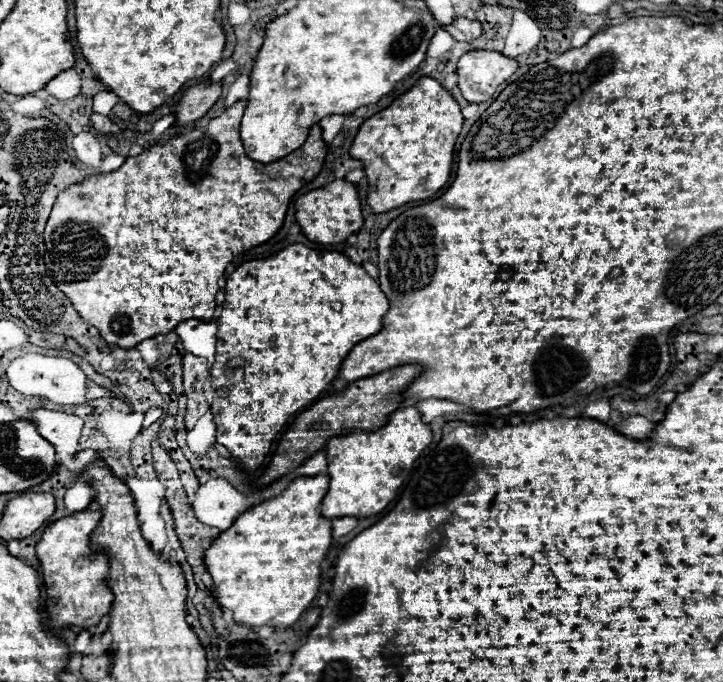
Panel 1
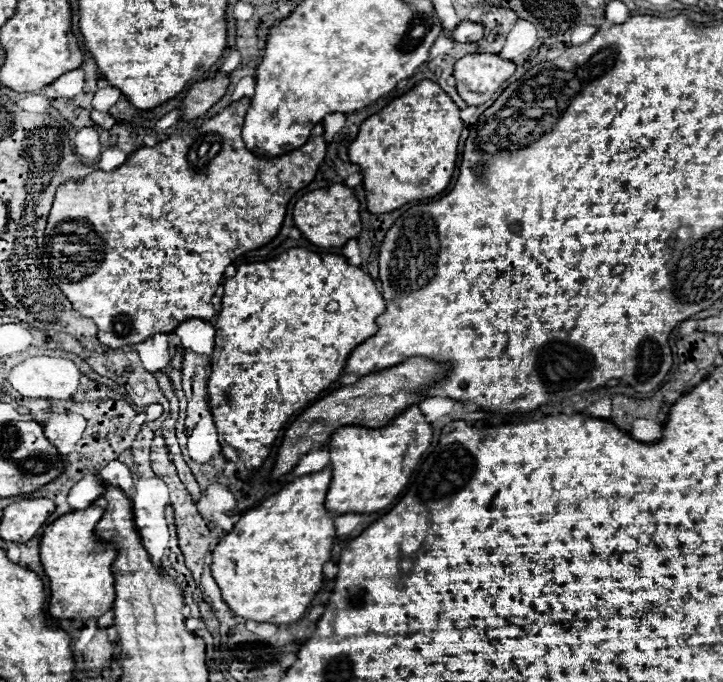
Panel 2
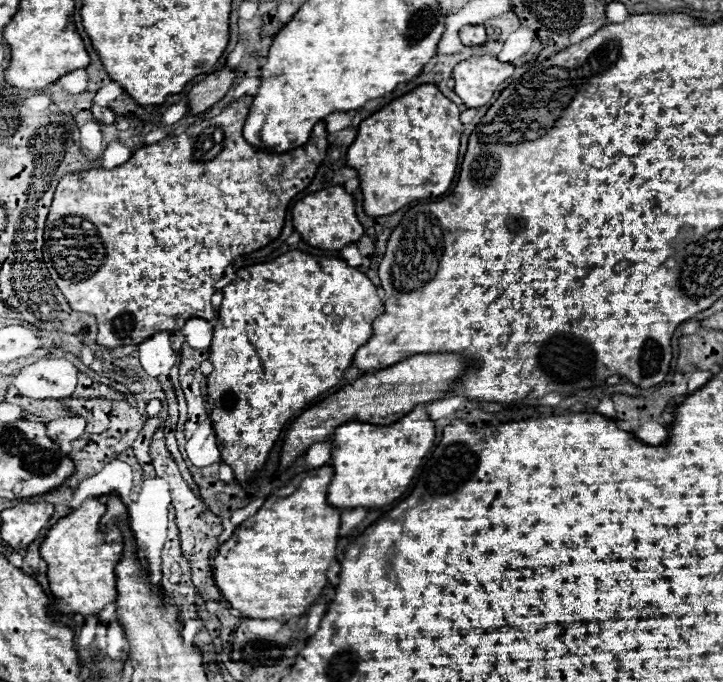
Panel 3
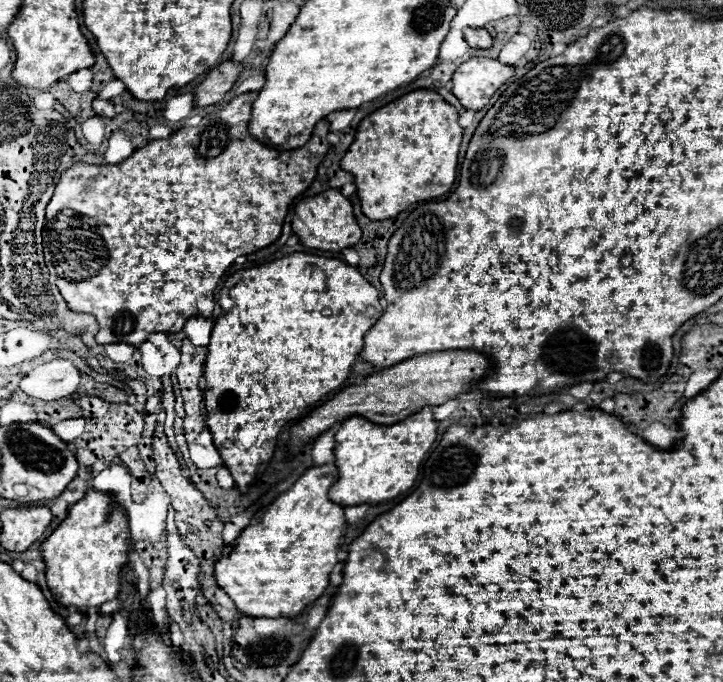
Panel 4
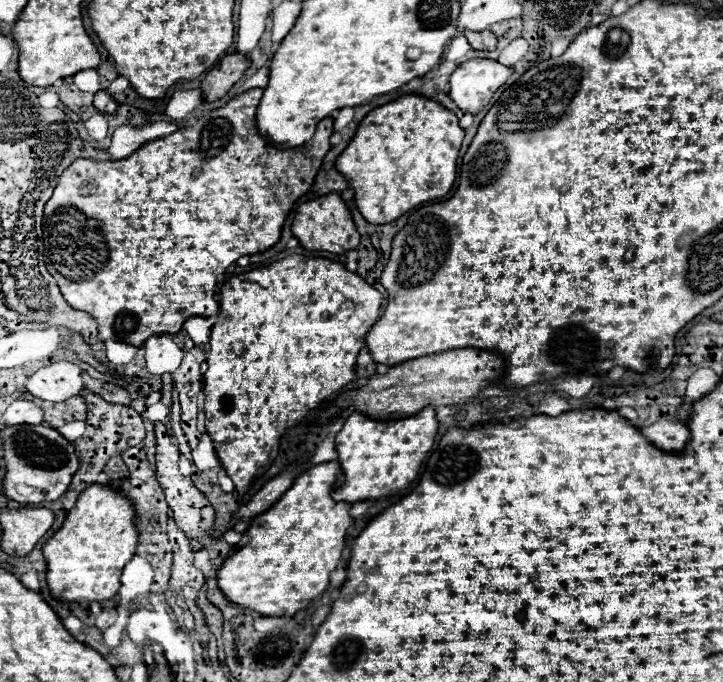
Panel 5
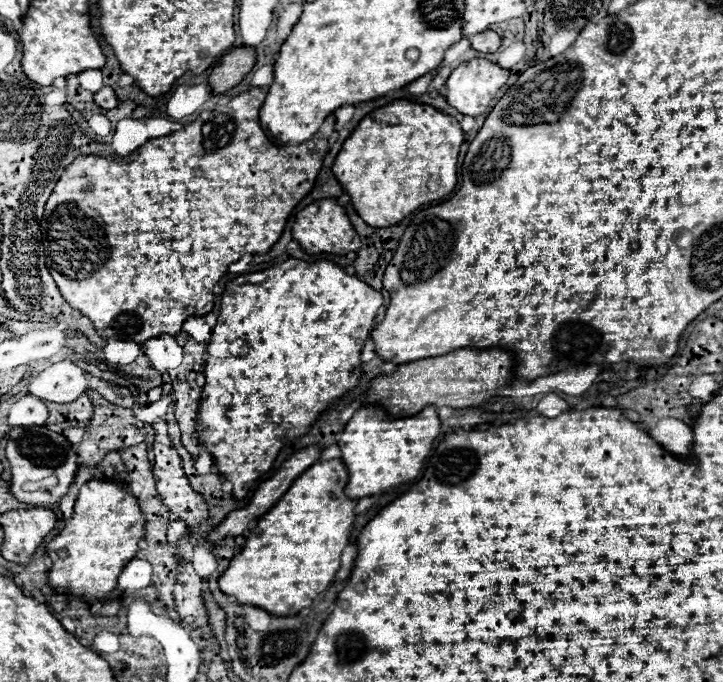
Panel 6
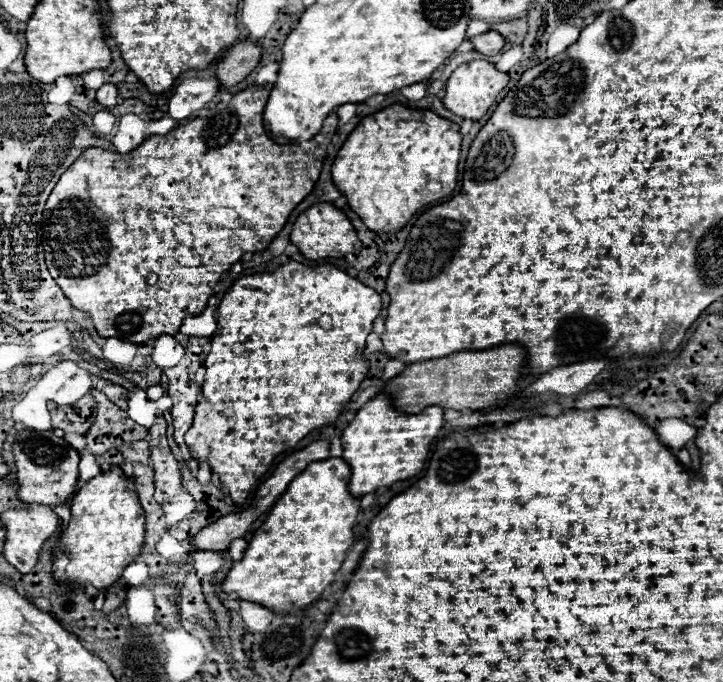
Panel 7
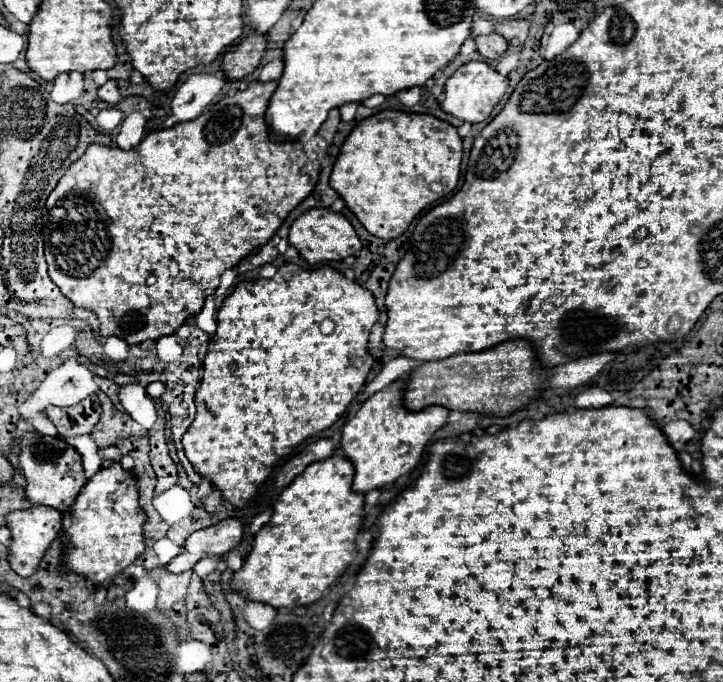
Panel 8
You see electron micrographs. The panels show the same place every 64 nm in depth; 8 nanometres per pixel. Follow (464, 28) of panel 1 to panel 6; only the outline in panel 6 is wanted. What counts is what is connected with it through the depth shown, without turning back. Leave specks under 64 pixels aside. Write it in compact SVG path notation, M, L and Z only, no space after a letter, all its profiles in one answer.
M492 30L472 34L472 36L468 36L468 40L472 42L472 48L478 52L496 52L500 48L500 42L502 42L502 38Z

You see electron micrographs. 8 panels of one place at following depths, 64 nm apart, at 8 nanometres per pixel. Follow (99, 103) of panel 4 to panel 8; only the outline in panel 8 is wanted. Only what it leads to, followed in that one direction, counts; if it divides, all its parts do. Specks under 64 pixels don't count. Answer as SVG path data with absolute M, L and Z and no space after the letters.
M108 80L104 86L98 88L98 96L108 102L108 104L118 104L122 100L120 96L120 90L118 90L118 84L114 80Z

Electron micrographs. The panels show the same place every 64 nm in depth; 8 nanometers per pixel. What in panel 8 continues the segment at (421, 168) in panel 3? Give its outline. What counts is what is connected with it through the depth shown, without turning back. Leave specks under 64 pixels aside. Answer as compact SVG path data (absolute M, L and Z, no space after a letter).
M384 110L350 132L332 168L330 186L370 234L394 240L428 204L458 186L460 162L462 140L454 126L430 114Z

